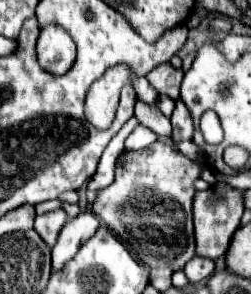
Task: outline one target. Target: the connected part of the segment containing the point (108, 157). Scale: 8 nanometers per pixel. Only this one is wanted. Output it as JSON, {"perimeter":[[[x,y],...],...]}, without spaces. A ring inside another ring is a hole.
{"perimeter":[[[131,117],[123,127],[121,127],[121,131],[109,141],[109,145],[107,145],[107,149],[103,151],[103,155],[101,155],[101,159],[99,159],[99,165],[97,165],[97,173],[91,177],[91,181],[89,181],[89,191],[95,191],[97,193],[97,189],[105,189],[111,181],[113,181],[113,177],[115,177],[115,163],[117,163],[117,159],[121,157],[121,153],[125,151],[123,149],[123,143],[125,143],[125,139],[129,137],[129,133],[135,129],[139,125],[139,121],[135,119],[135,117]]]}

